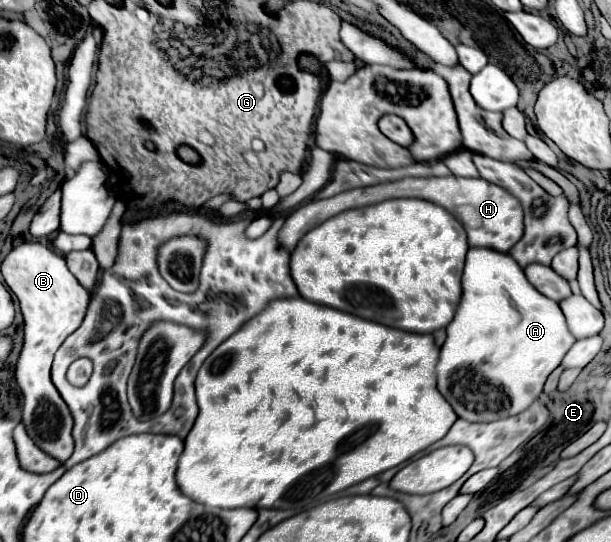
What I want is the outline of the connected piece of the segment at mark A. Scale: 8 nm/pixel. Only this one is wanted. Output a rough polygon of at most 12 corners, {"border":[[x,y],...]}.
{"border":[[470,248],[438,390],[524,412],[574,344],[512,256]]}

